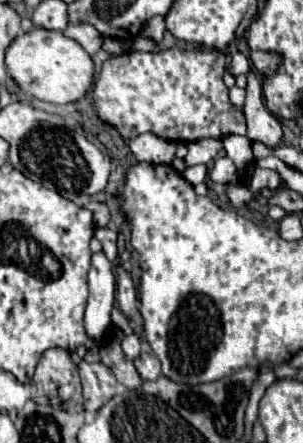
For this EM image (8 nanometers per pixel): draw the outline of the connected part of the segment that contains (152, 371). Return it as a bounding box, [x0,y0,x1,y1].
[134,352,160,380]

